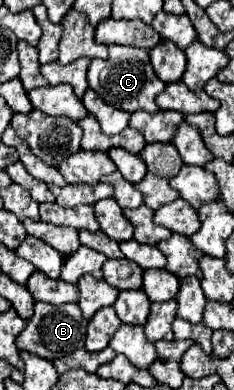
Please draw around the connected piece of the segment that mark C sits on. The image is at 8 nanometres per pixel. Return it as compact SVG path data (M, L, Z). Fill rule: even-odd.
M110 45L110 57L108 59L92 59L88 67L88 83L90 87L116 109L124 109L128 113L134 113L138 109L144 109L148 113L156 113L156 95L164 91L164 83L154 75L154 69L148 61L148 51L136 49L136 47L124 47L124 45Z

